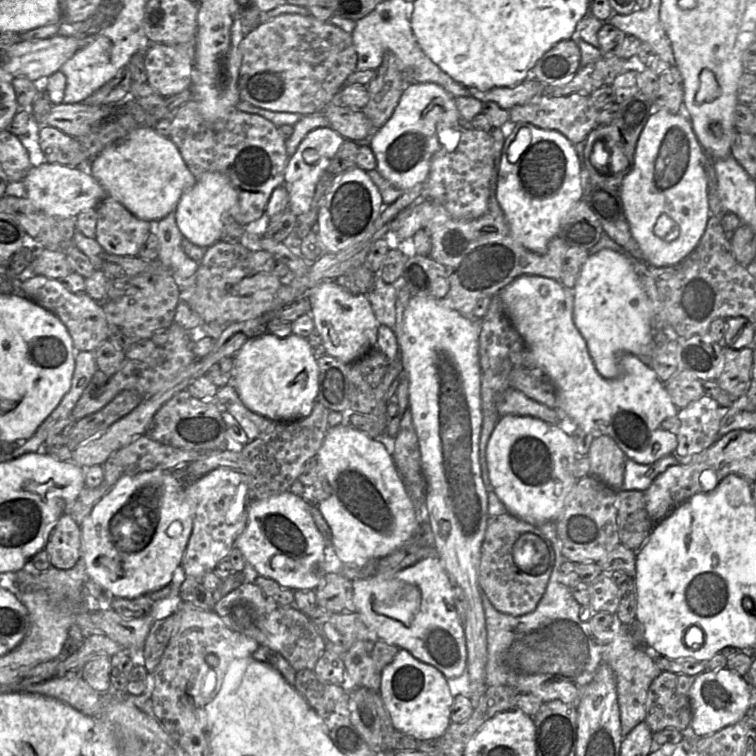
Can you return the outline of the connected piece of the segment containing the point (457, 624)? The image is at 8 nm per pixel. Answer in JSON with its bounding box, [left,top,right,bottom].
[353,557,467,679]

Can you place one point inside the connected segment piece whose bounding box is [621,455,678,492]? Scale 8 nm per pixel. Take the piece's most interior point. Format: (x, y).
(637, 476)

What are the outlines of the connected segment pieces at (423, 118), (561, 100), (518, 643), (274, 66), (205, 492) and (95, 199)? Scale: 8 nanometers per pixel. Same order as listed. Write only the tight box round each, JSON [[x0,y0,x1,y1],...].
[[370,83,460,192],[509,93,599,144],[481,521,662,737],[238,15,357,115],[181,468,251,579],[21,162,107,219]]

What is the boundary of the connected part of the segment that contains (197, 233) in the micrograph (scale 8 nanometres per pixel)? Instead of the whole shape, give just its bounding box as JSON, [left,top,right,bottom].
[174,172,237,248]

